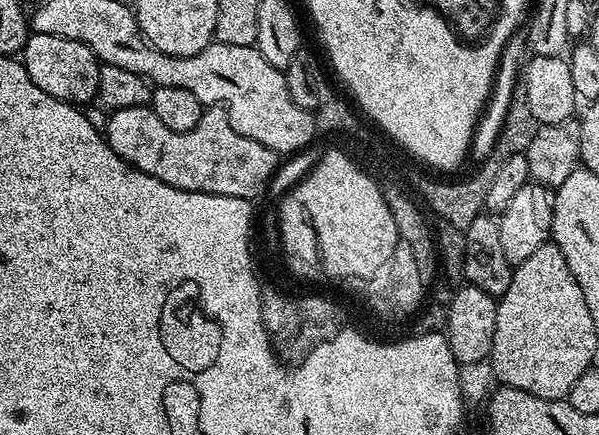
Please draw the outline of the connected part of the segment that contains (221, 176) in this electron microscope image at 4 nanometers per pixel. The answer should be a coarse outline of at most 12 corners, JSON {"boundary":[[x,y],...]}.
{"boundary":[[219,105],[186,133],[151,106],[109,114],[122,161],[174,189],[252,201],[277,152]]}

